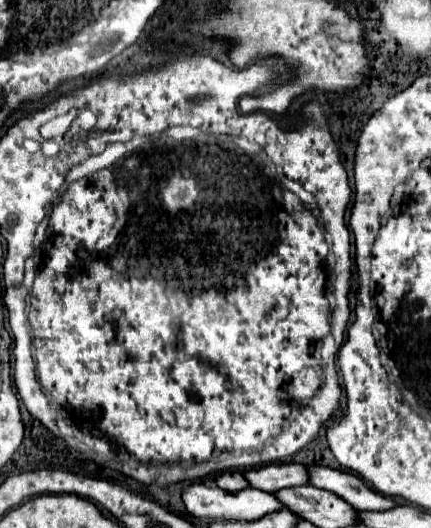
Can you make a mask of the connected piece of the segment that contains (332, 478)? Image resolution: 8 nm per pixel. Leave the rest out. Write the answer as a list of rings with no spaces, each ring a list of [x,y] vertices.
[[[310,465],[308,485],[324,491],[332,491],[334,495],[350,503],[356,511],[386,511],[388,507],[396,505],[392,499],[382,497],[380,493],[368,489],[368,485],[360,477],[332,467]]]

